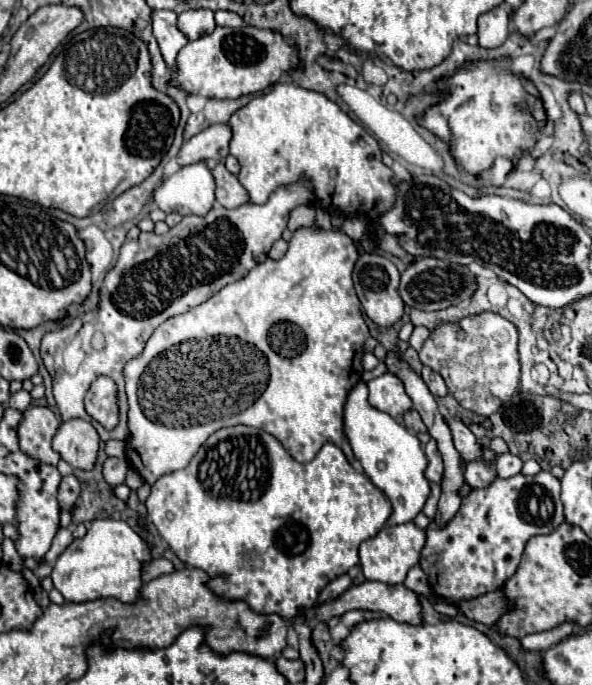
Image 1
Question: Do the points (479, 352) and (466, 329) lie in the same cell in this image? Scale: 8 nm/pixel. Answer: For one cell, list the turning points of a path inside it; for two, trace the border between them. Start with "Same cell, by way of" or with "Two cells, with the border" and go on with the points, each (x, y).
Same cell, by way of (476, 339)

